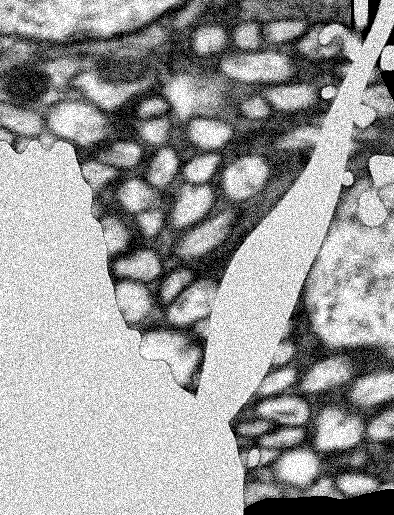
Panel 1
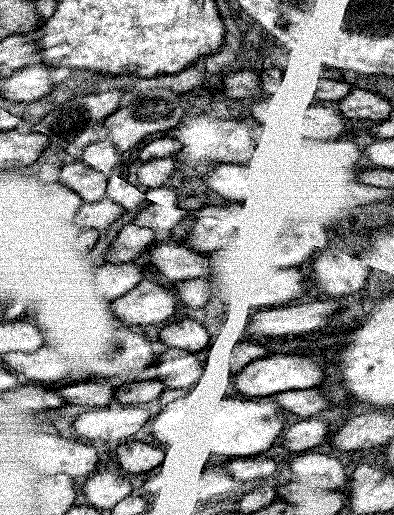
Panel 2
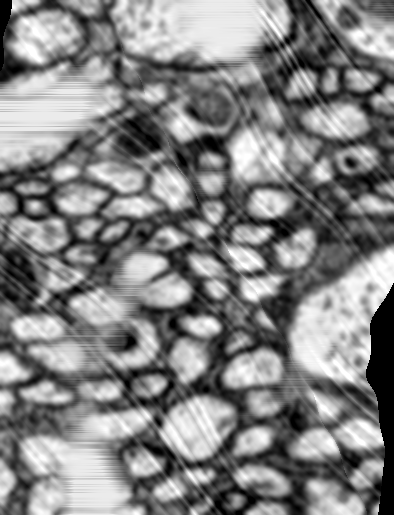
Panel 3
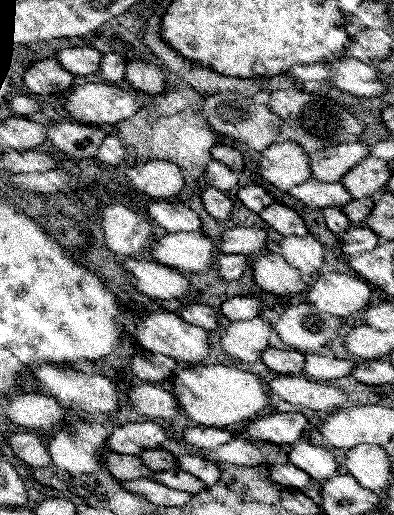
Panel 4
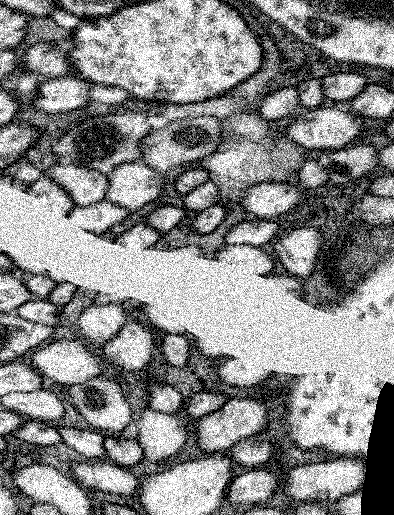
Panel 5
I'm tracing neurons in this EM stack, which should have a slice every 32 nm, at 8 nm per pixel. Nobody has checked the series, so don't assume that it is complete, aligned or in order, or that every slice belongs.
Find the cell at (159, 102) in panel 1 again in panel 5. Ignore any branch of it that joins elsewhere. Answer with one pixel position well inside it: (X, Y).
(193, 178)

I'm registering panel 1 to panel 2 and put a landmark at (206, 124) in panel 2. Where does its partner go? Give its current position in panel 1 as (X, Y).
(183, 82)

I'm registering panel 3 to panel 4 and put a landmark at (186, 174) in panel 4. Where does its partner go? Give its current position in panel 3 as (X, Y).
(245, 197)

